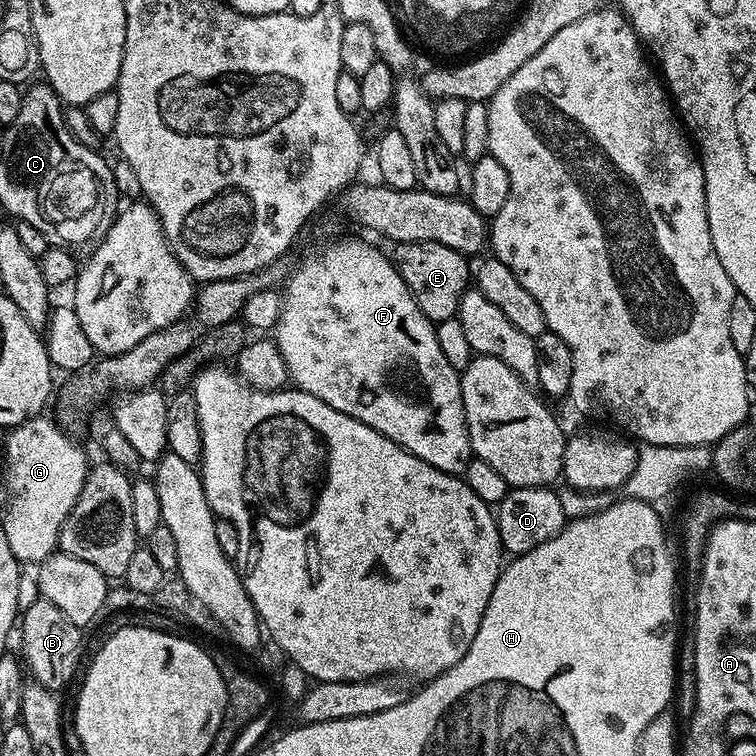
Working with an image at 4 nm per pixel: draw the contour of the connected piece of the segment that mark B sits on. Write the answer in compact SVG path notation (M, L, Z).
M36 598L25 612L23 609L19 632L24 639L24 660L32 671L31 679L44 688L60 690L76 672L76 659L80 656L81 629L74 622L70 622L70 618L66 618L66 614L62 614L62 610L54 606L54 602Z

